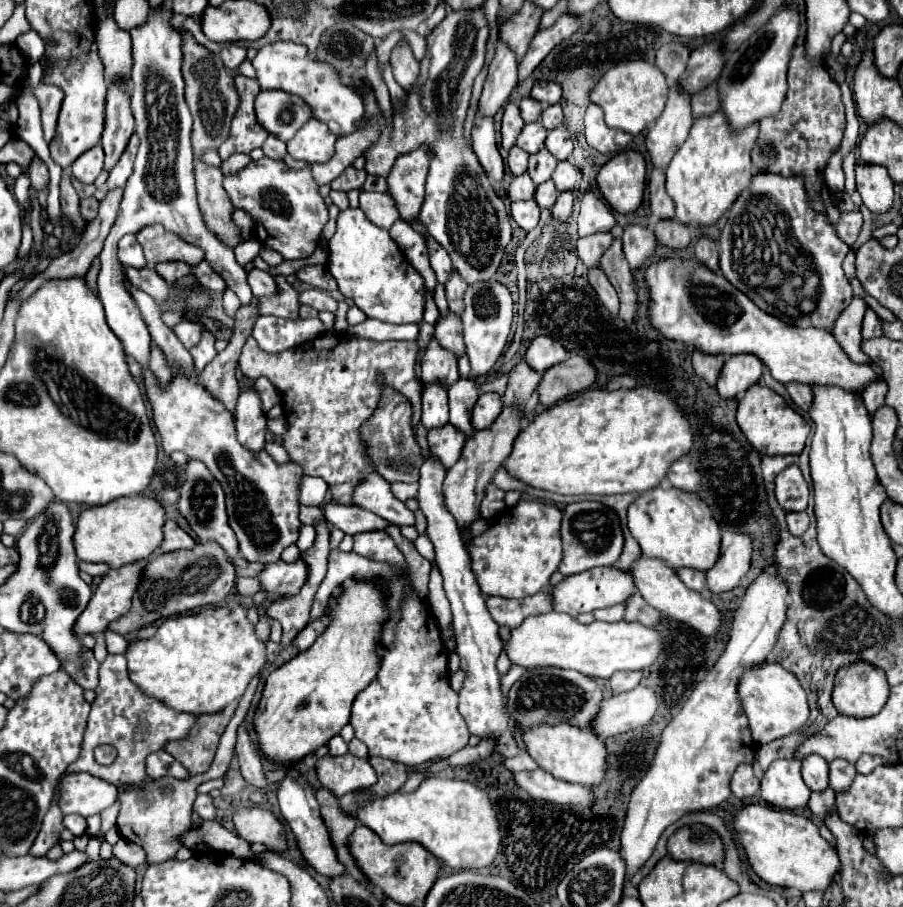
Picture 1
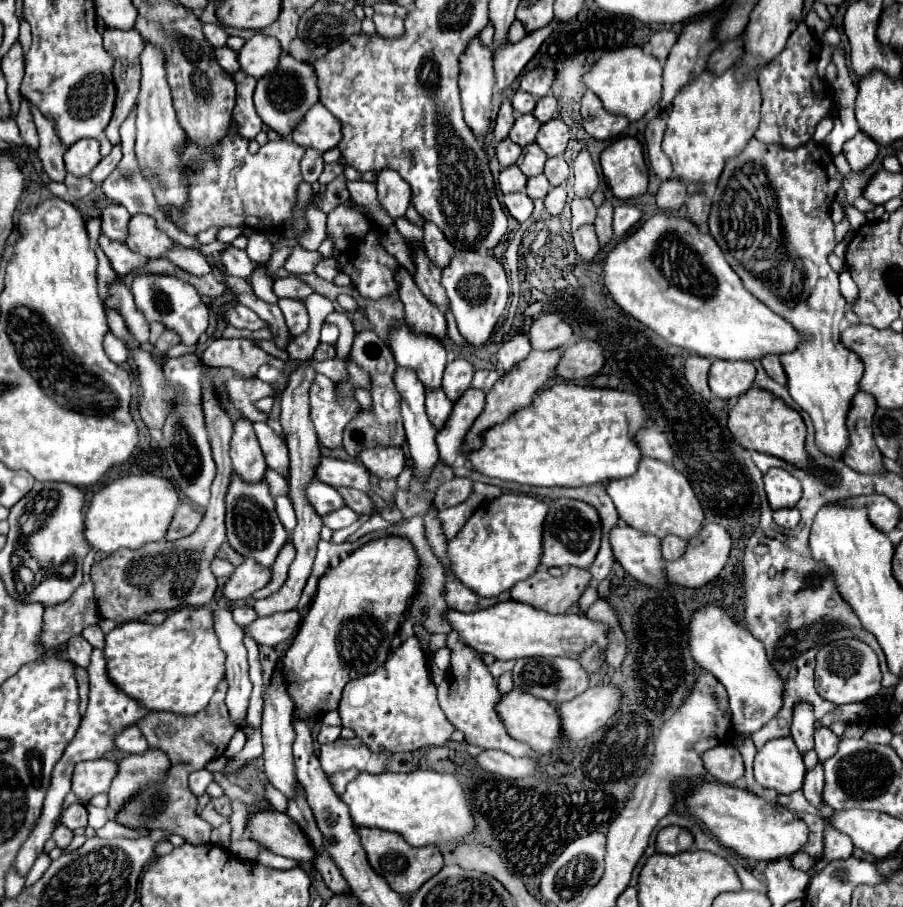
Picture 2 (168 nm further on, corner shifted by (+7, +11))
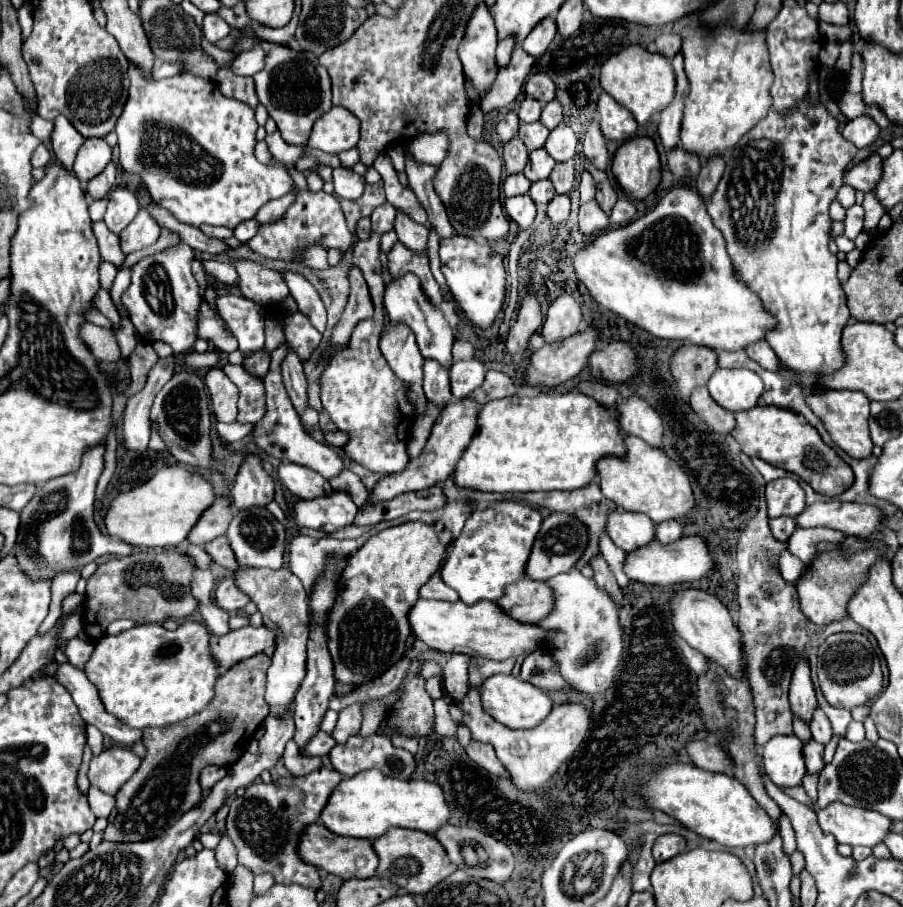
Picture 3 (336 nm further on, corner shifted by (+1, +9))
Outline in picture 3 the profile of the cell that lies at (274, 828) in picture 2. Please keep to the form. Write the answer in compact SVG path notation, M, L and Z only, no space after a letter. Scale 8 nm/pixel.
M309 824L303 834L299 836L299 844L297 844L297 854L303 862L313 864L315 868L327 870L343 880L349 878L371 878L375 876L377 870L377 854L371 846L369 840L359 840L359 838L345 838L339 834L333 834L331 830L327 830L325 826L317 824Z

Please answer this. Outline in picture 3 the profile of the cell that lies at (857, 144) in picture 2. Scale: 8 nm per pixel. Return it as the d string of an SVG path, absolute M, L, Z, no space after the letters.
M857 116L849 120L849 124L843 130L843 138L847 138L851 144L855 144L857 150L863 150L871 146L879 136L879 126L869 116Z

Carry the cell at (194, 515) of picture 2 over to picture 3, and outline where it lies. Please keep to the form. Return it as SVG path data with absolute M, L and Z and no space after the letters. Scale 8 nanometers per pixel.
M227 496L217 498L197 520L197 524L193 526L193 530L187 536L187 544L197 544L197 546L205 546L207 542L211 542L213 538L225 534L229 522L233 518L233 510L231 510L231 502Z

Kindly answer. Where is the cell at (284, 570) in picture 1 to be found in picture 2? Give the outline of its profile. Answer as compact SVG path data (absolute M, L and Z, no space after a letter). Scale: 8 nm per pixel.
M245 560L241 566L235 568L235 572L227 578L227 582L221 588L221 596L235 602L249 598L255 590L263 588L271 580L271 570L261 568L255 560Z

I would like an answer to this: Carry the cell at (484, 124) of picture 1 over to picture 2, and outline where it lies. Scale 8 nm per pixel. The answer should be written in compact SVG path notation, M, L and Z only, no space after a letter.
M479 36L467 44L467 52L459 56L459 88L461 88L461 102L463 102L463 112L465 112L465 122L467 126L475 132L475 136L483 138L489 122L491 122L491 96L493 96L493 86L495 86L495 70L493 70L493 56L491 48L483 46Z

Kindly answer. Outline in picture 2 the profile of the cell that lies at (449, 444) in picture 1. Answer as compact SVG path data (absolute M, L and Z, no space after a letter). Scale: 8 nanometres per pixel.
M435 388L435 392L425 392L427 400L425 400L425 406L427 406L427 414L429 414L429 420L435 428L441 428L447 420L447 416L451 414L451 400L447 400L447 394L443 392L443 388Z

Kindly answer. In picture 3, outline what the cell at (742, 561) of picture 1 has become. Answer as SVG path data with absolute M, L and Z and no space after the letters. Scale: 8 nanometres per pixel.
M685 536L681 542L673 542L673 546L661 546L661 542L653 540L649 546L635 550L635 554L627 554L625 574L631 580L655 586L671 586L671 584L689 584L705 578L715 568L713 552L709 550L709 542L703 536Z

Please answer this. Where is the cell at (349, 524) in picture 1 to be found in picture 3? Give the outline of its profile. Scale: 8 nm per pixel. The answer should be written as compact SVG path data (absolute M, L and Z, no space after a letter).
M283 462L279 466L279 478L283 486L301 500L313 500L333 492L325 478L305 466L295 466L293 462Z

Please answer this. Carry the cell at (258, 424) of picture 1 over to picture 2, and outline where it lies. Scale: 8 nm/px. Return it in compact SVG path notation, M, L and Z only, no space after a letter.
M239 420L233 428L231 460L233 460L233 472L245 482L255 484L263 480L263 472L267 464L265 464L259 440L253 432L253 426L247 420Z

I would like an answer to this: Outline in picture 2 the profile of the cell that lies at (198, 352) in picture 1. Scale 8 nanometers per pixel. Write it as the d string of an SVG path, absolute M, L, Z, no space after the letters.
M137 274L133 278L131 292L135 296L135 306L139 306L139 312L149 322L161 322L161 324L165 324L165 328L177 332L181 344L185 344L185 346L197 344L199 336L207 330L207 320L209 320L207 306L203 304L197 290L191 284L179 280L177 276Z

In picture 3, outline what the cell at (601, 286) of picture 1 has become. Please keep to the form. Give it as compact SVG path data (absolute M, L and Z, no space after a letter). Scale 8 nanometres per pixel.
M587 202L585 206L579 208L579 230L585 236L593 236L595 232L603 232L609 226L609 218L605 216L605 212L601 212L601 208L597 206L597 202Z

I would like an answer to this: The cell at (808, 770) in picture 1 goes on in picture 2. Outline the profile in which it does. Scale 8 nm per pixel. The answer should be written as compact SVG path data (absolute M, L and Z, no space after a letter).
M805 702L795 704L793 708L793 724L791 724L791 738L795 740L801 754L813 748L813 732L815 732L815 714L813 708Z

